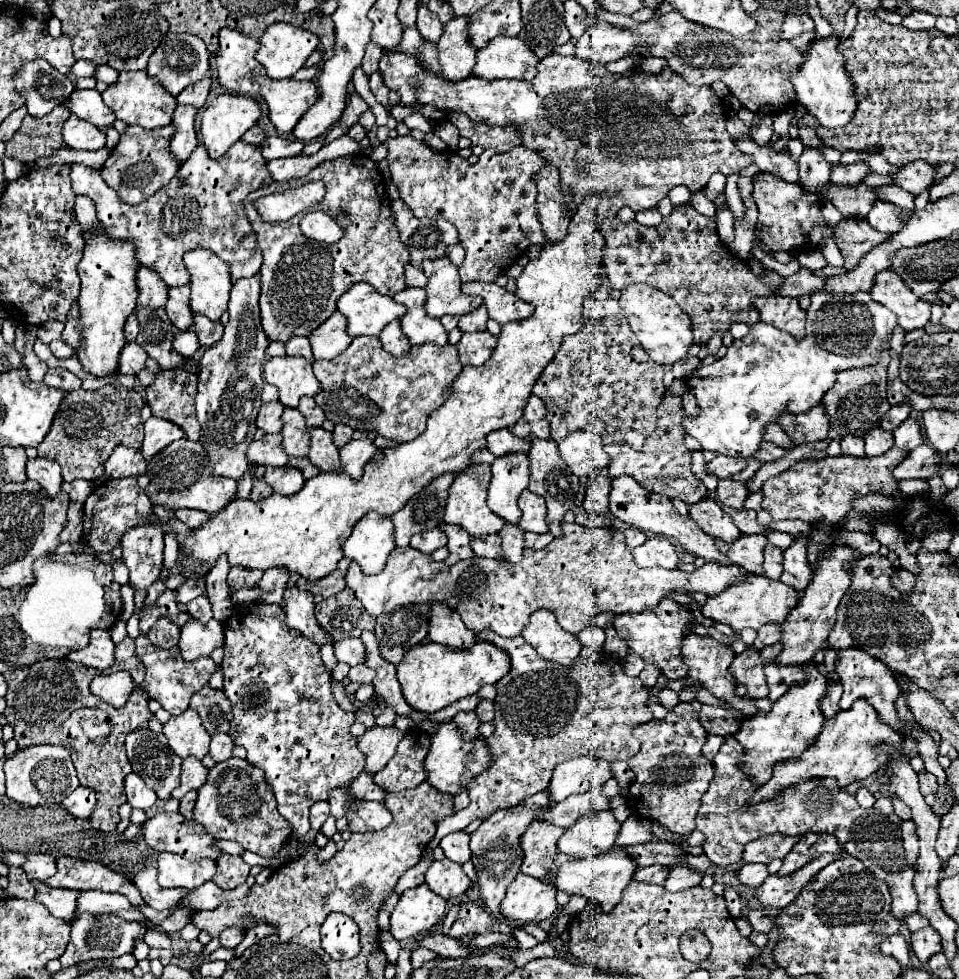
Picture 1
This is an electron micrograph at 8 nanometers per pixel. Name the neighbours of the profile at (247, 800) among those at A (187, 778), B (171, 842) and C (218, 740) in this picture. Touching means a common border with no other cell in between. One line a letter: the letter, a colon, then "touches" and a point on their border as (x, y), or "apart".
A: touches (205, 781)
B: touches (204, 828)
C: touches (224, 760)

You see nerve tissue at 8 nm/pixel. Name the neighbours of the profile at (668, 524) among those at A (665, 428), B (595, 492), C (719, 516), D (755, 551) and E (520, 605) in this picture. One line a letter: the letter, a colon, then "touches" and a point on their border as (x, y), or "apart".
A: touches (642, 485)
B: touches (608, 496)
C: touches (700, 528)
D: touches (722, 552)
E: touches (718, 563)

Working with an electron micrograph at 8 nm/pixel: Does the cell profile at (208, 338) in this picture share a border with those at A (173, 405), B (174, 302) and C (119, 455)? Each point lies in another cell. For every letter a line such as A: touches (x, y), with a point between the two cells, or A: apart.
A: apart
B: touches (193, 320)
C: apart

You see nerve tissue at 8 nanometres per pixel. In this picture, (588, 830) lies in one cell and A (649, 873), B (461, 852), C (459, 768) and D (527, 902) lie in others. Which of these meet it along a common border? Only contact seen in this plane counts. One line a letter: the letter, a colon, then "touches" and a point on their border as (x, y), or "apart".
A: apart
B: apart
C: apart
D: apart

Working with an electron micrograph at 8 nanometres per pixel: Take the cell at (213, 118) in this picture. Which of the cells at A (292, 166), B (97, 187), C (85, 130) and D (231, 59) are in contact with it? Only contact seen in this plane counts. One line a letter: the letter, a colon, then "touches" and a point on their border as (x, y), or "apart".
A: apart
B: touches (222, 154)
C: apart
D: touches (239, 94)

